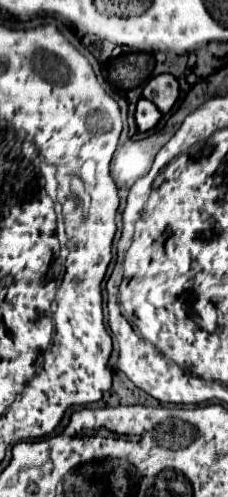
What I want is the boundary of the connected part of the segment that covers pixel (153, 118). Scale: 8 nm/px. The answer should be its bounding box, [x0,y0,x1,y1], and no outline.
[136,97,162,131]

